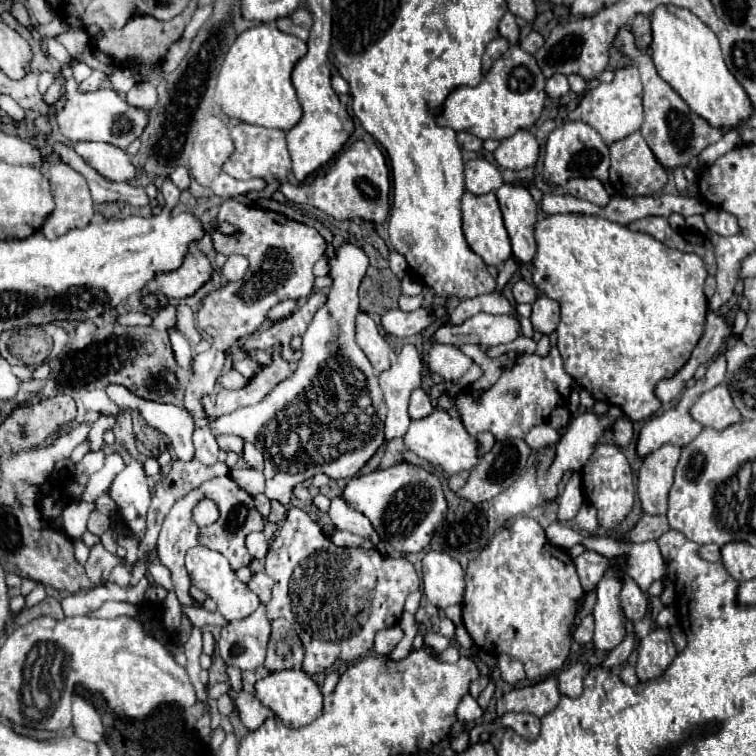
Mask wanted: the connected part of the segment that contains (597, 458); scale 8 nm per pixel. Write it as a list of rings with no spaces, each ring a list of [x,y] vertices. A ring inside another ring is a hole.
[[[599,443],[589,459],[589,463],[583,467],[583,489],[585,497],[591,505],[597,507],[599,511],[599,525],[605,529],[617,527],[633,509],[635,503],[635,485],[633,485],[633,471],[621,453],[619,447],[615,445],[603,445]]]

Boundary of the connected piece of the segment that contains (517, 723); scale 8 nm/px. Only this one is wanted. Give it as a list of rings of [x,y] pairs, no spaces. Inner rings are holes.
[[[507,713],[497,721],[499,725],[513,729],[523,739],[535,739],[539,735],[539,719],[531,713]]]

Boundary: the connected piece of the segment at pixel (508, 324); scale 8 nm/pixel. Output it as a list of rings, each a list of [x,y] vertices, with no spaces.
[[[477,313],[459,327],[443,325],[437,329],[433,343],[481,343],[487,347],[511,343],[521,335],[521,325],[515,315],[489,315]]]

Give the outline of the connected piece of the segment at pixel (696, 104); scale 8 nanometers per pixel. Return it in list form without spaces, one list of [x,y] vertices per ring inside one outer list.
[[[659,5],[651,13],[651,59],[657,73],[681,95],[693,113],[707,119],[713,127],[729,129],[753,115],[751,101],[739,81],[729,73],[715,33],[689,9]]]

